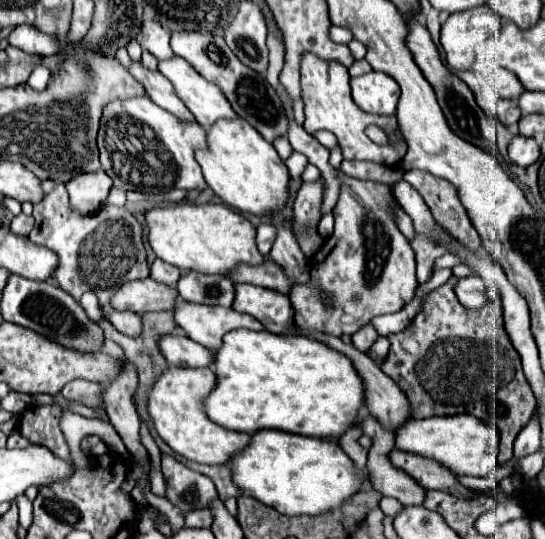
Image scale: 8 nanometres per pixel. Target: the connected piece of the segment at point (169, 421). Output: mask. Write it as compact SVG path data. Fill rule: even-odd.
M168 367L162 375L158 375L148 391L148 415L156 433L164 439L164 443L178 455L188 461L206 463L206 465L222 465L228 459L248 445L250 435L224 429L212 423L202 407L198 407L198 399L206 395L214 387L214 373L210 367L190 369L190 367Z

